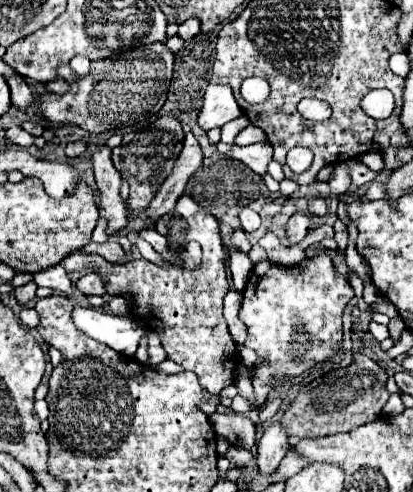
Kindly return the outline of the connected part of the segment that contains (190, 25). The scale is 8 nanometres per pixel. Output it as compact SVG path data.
M189 19L189 21L185 21L185 23L181 23L181 27L179 27L179 33L177 33L183 41L189 41L189 39L193 39L195 35L199 35L199 21L197 19Z

